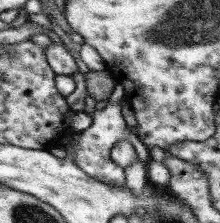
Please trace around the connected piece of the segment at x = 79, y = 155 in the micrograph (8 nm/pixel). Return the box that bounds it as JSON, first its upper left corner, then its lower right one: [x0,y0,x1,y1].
[66,88,149,185]

